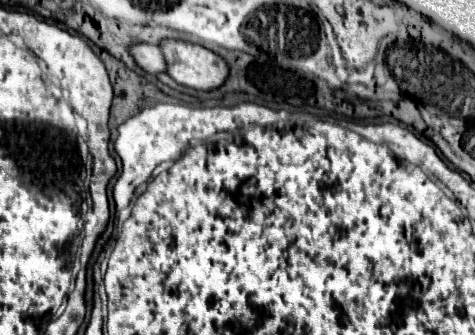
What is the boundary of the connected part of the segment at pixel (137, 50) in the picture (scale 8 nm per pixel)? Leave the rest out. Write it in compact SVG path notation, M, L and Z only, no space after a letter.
M136 44L130 48L134 60L138 62L138 66L142 70L146 70L148 74L162 74L166 72L166 60L164 54L158 46L150 46L150 44Z

